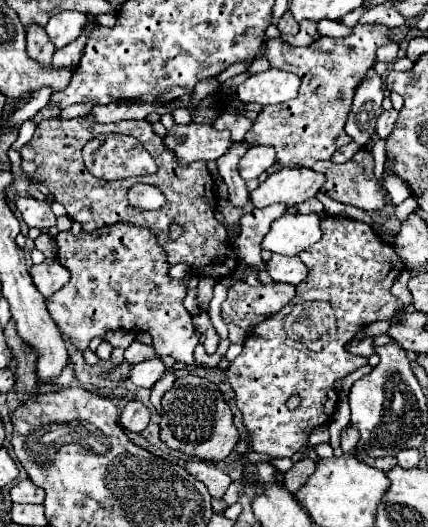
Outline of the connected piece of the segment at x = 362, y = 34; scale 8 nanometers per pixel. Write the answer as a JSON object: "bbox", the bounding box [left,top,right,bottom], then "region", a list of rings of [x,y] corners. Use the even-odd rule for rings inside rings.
{"bbox":[245,23,411,167],"region":[[[371,23],[357,25],[353,33],[343,39],[319,37],[307,47],[289,47],[277,39],[267,43],[267,59],[271,67],[295,73],[301,79],[297,99],[281,105],[267,105],[255,119],[253,127],[245,135],[249,145],[269,145],[277,151],[277,163],[283,167],[299,163],[311,167],[319,159],[331,159],[331,155],[351,141],[345,135],[345,121],[351,111],[353,93],[365,79],[365,73],[375,65],[375,51],[387,43],[401,43],[409,35],[411,27],[403,25],[393,29],[389,37],[389,27]]]}

